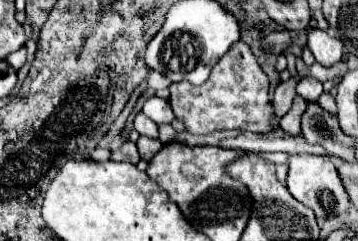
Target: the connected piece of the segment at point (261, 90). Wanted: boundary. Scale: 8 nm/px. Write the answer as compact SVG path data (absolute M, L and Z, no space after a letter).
M237 42L233 44L233 48L229 48L229 52L221 58L221 64L217 64L217 68L213 68L209 80L201 86L193 86L193 84L185 84L185 82L177 82L171 84L171 108L175 118L183 120L185 130L193 132L193 134L209 134L209 132L217 132L217 130L249 130L249 132L273 132L279 130L279 126L273 126L273 116L275 116L275 108L269 100L269 80L265 76L265 72L261 70L261 66L257 64L253 52L249 50L249 46L245 42Z

